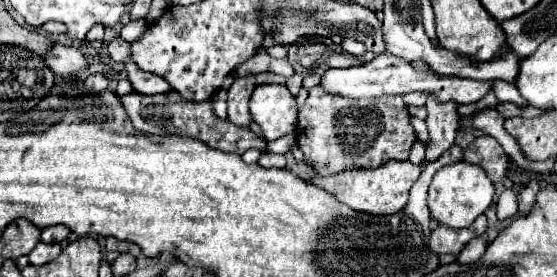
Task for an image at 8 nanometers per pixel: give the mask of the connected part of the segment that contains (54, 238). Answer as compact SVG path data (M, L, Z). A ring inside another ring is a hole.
M50 226L42 230L42 242L62 242L66 240L70 234L70 230L66 230L64 226Z

